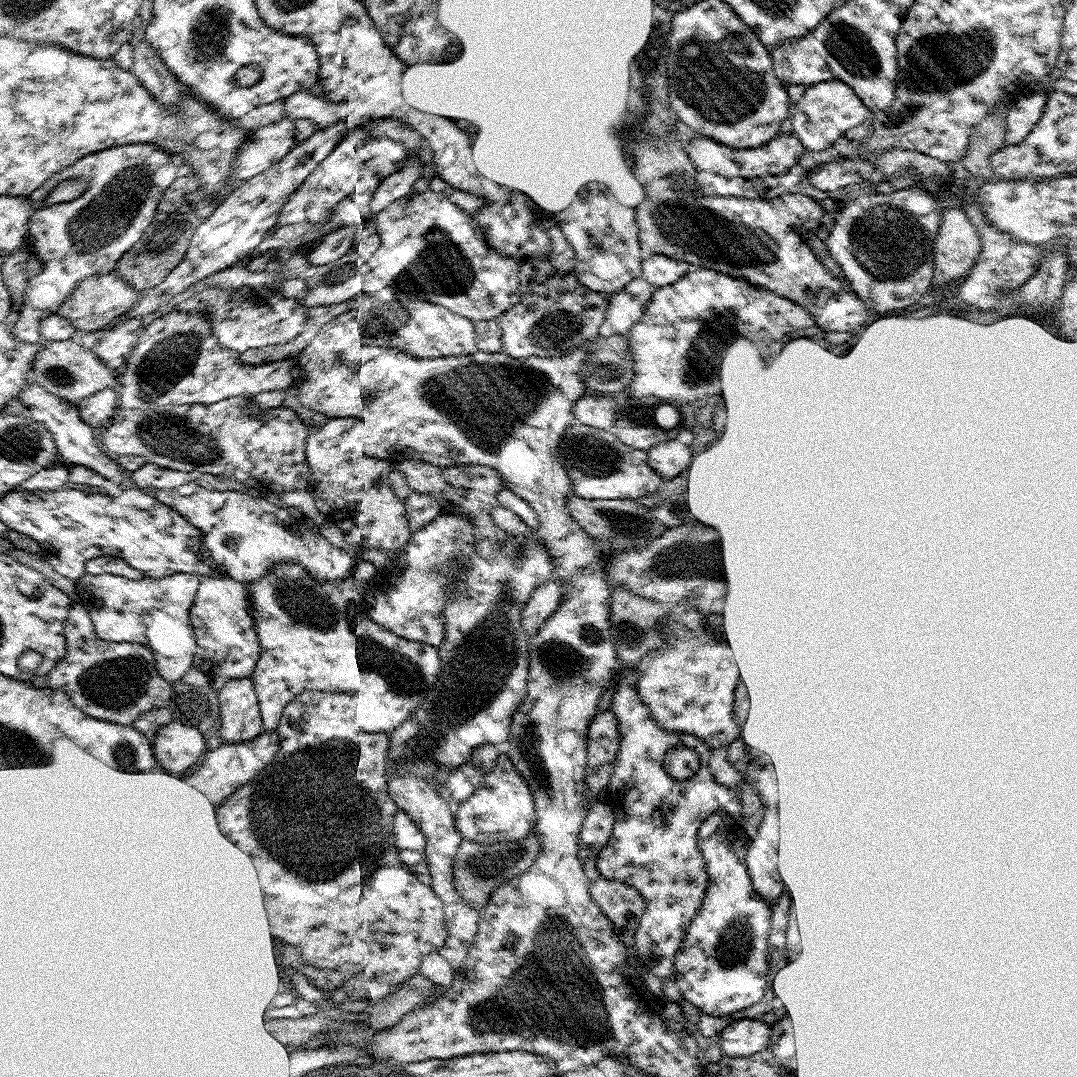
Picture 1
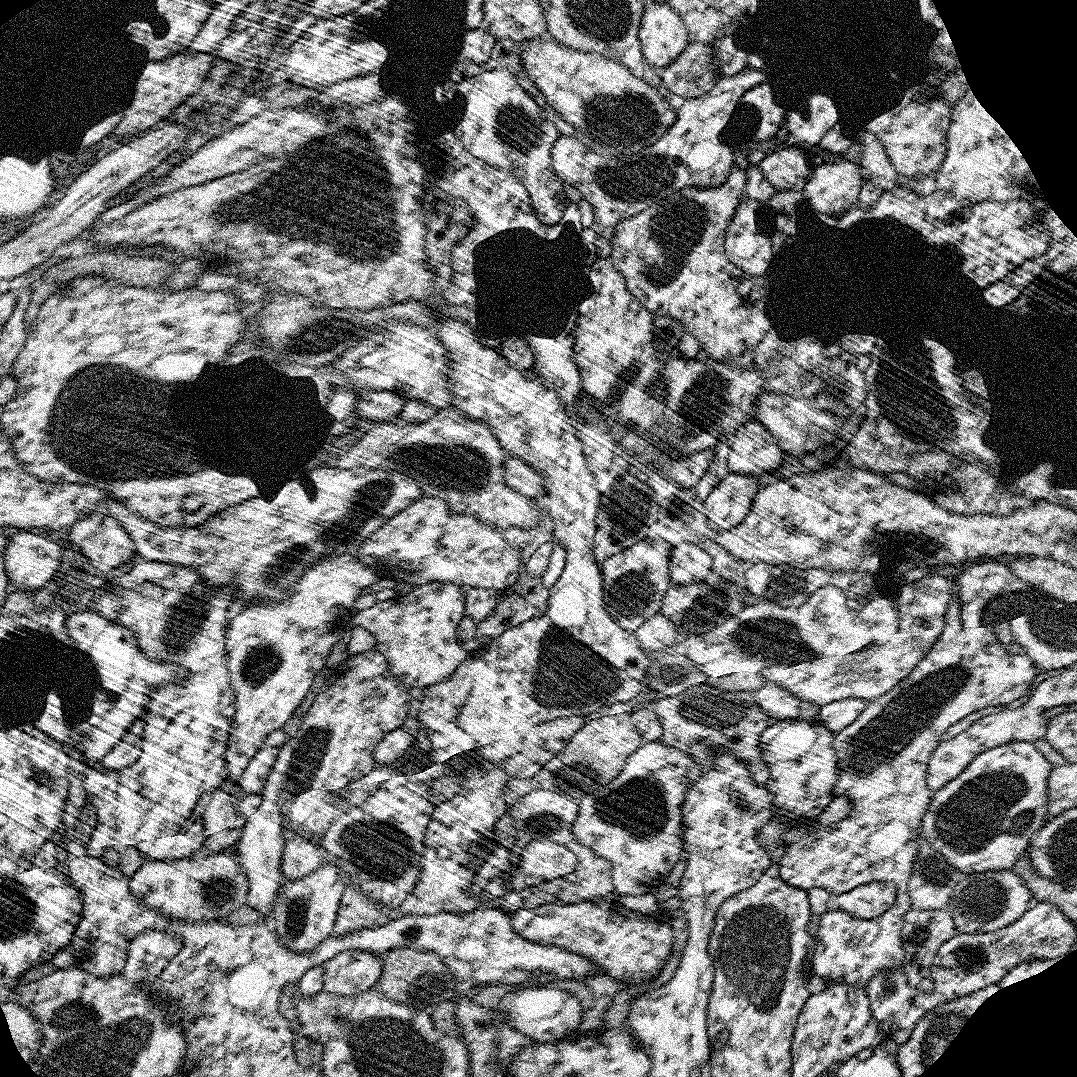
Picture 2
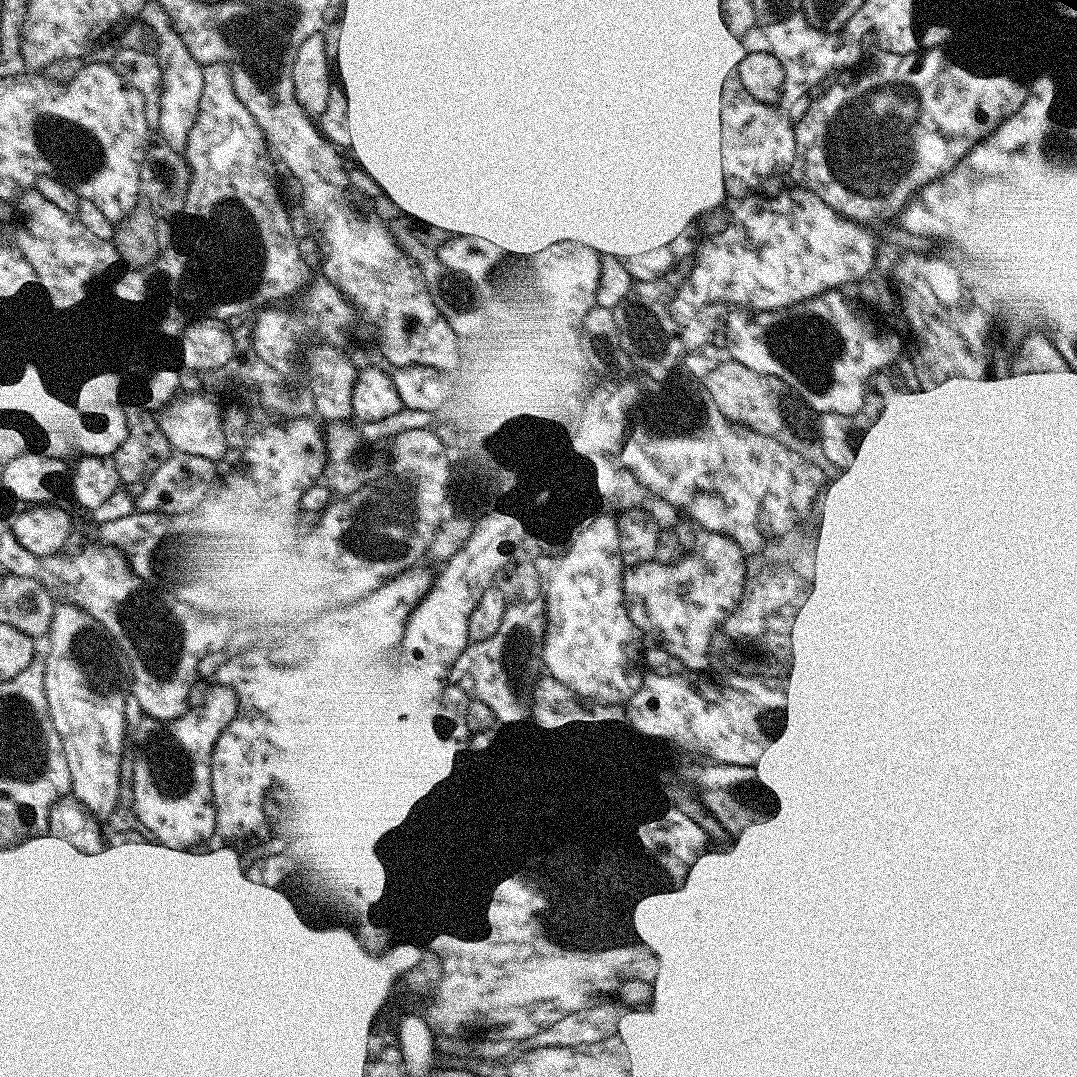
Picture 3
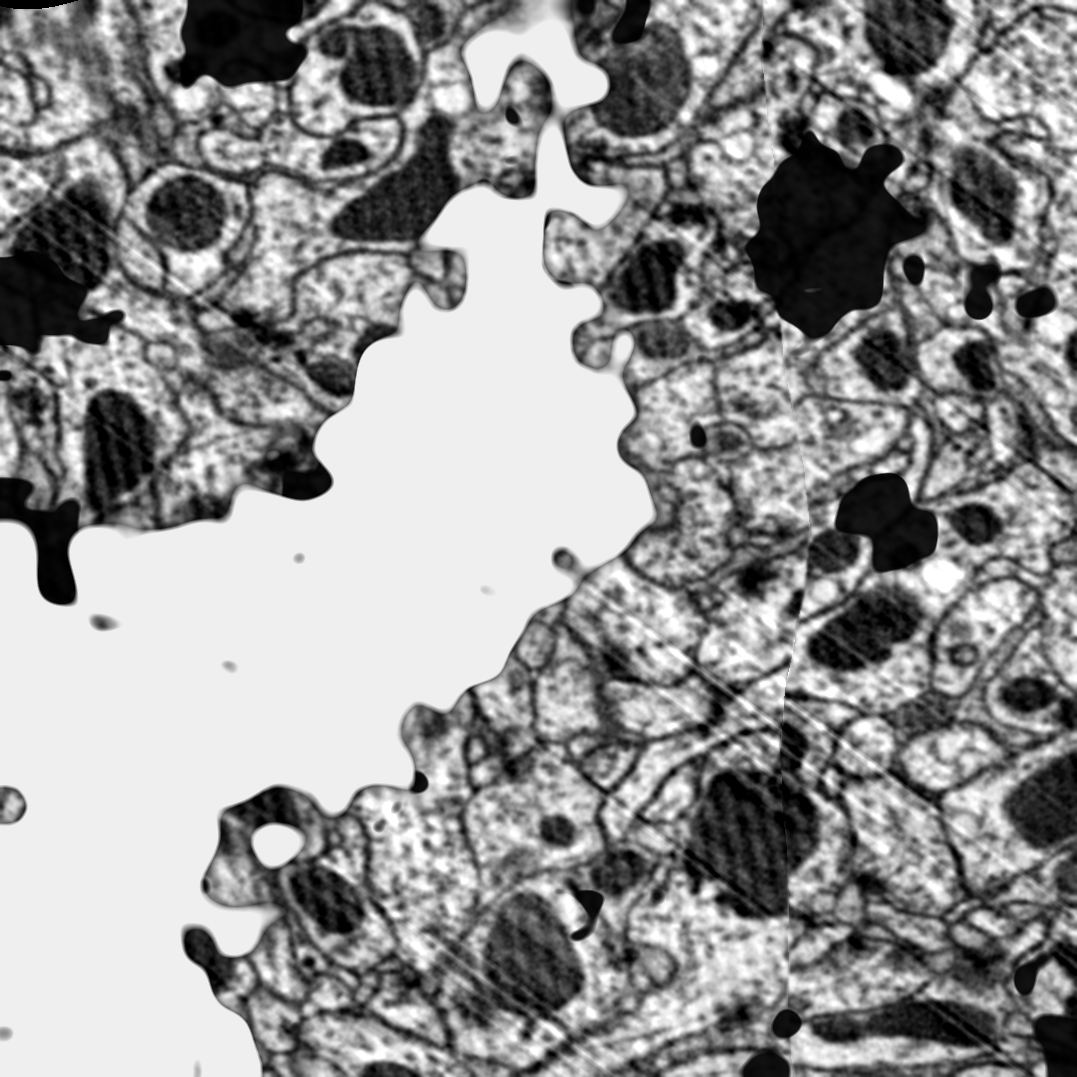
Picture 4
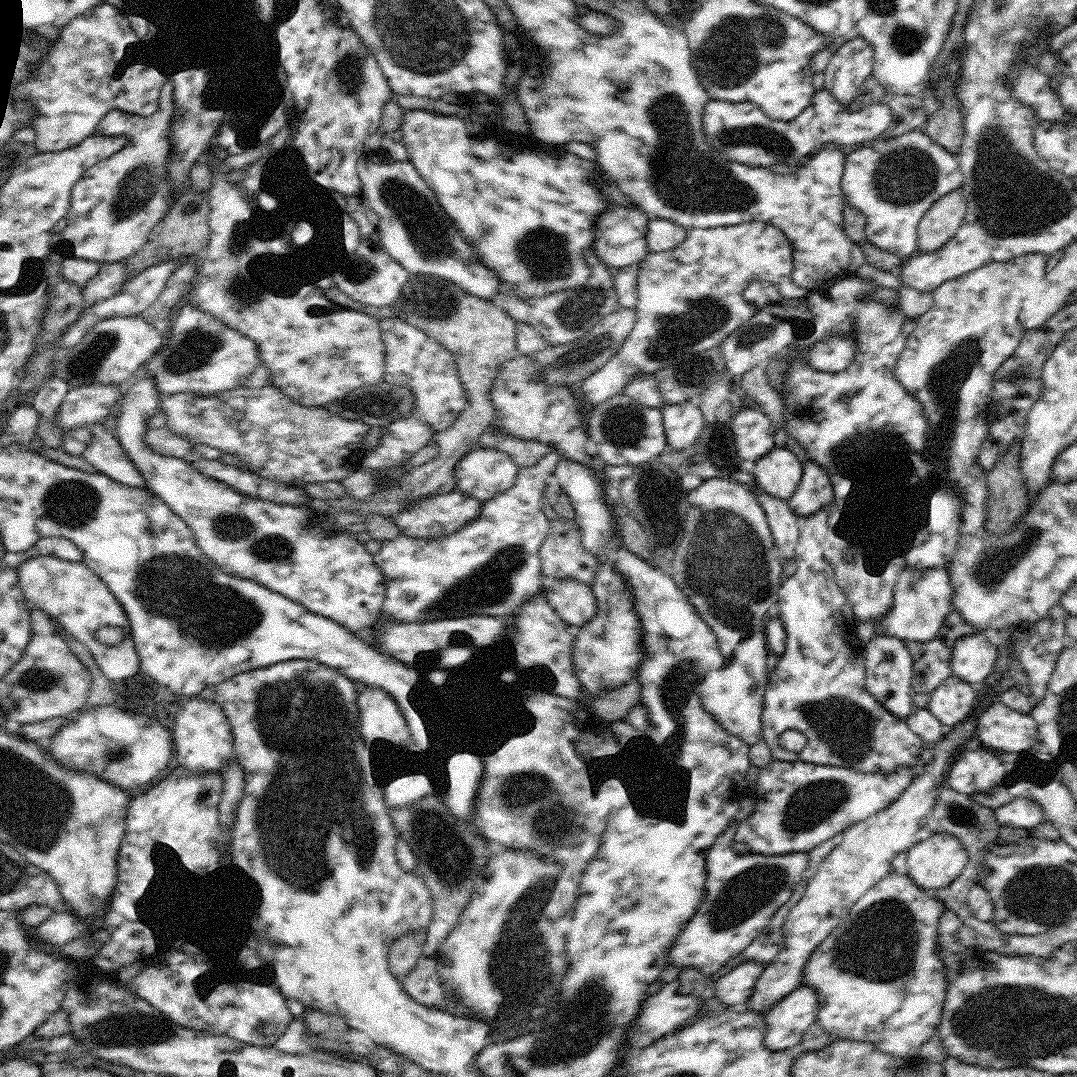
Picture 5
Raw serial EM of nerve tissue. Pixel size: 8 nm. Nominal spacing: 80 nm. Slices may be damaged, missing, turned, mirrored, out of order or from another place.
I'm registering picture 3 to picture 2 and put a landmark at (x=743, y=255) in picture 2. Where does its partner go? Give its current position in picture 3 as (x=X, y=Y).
(x=196, y=483)

